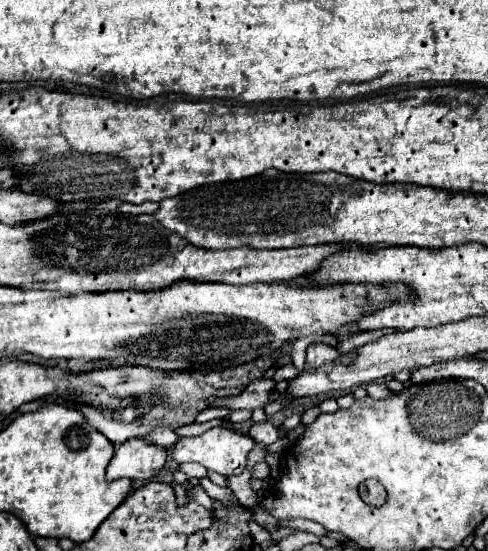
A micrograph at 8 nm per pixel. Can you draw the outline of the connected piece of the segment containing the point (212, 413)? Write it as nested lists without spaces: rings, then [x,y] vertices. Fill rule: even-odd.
[[[209,408],[200,412],[196,417],[194,423],[204,423],[213,419],[223,419],[230,413],[226,408]]]

